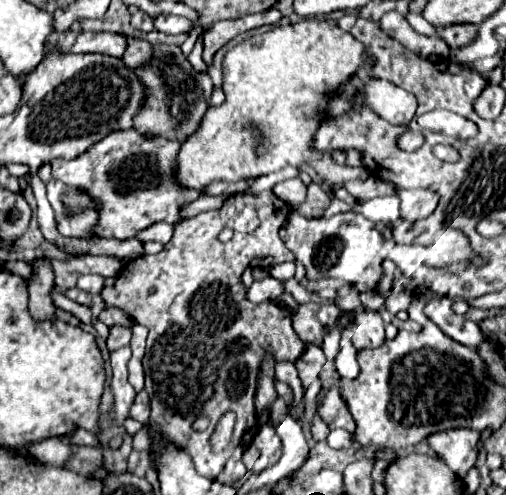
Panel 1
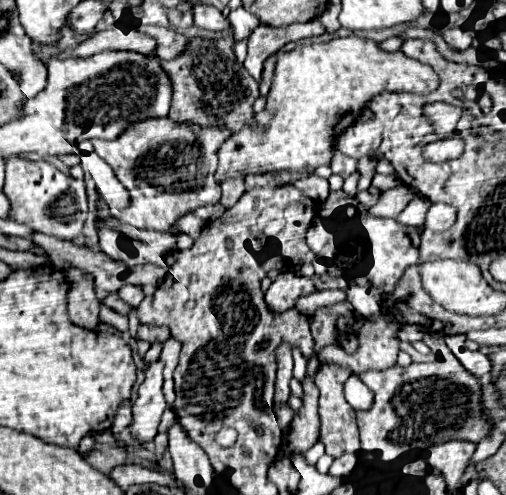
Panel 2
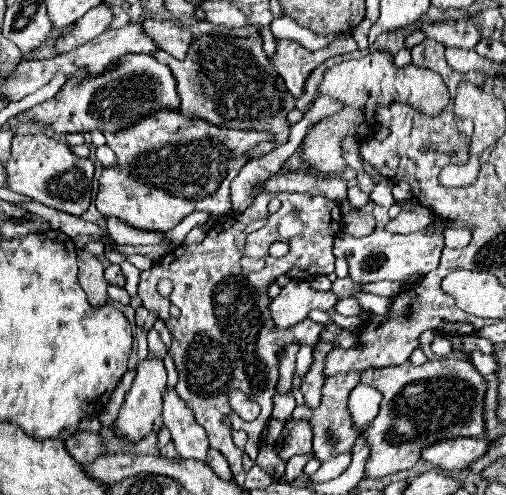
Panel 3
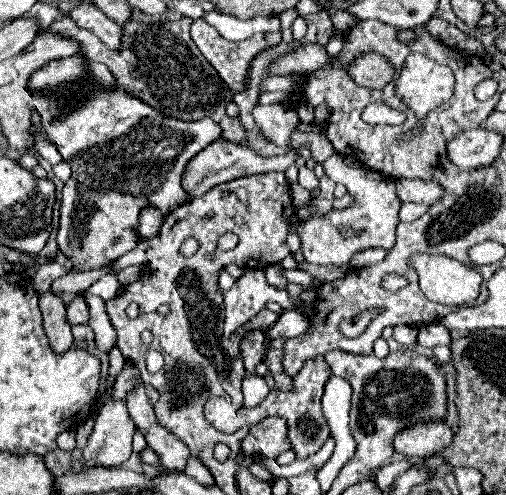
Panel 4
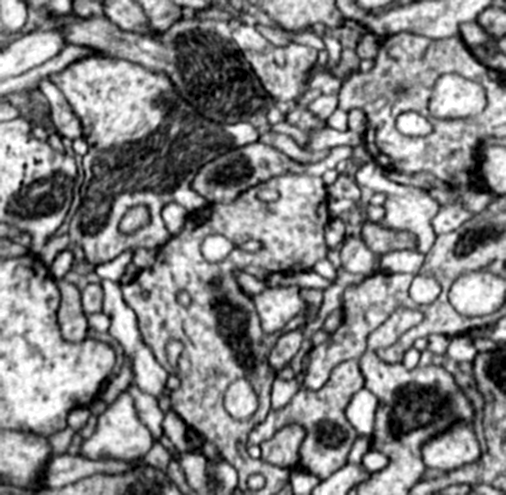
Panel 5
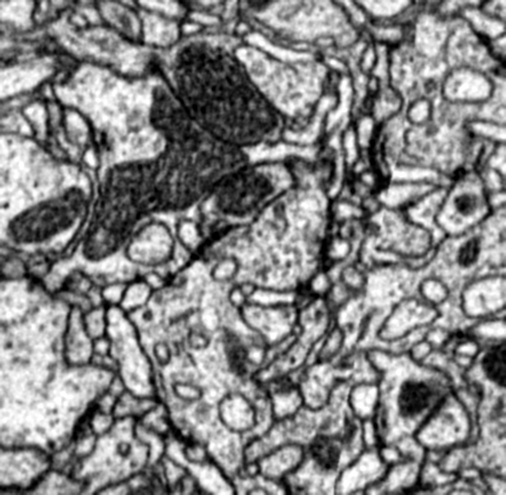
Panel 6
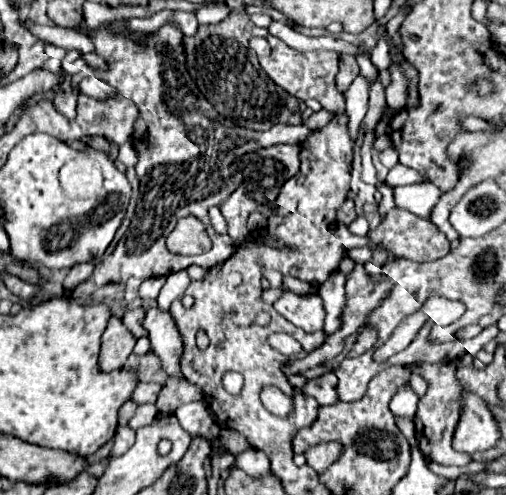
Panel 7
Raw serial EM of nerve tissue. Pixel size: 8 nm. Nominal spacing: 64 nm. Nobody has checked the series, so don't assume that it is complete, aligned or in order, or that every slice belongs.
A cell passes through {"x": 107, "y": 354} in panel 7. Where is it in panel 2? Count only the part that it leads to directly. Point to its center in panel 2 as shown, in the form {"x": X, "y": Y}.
{"x": 84, "y": 306}

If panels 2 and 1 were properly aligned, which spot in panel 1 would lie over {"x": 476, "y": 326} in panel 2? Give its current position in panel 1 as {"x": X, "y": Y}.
{"x": 460, "y": 289}

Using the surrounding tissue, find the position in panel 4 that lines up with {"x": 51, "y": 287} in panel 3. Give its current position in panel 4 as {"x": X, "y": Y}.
{"x": 9, "y": 333}

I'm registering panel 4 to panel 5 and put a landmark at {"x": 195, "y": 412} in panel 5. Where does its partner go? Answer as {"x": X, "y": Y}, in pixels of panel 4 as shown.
{"x": 173, "y": 423}

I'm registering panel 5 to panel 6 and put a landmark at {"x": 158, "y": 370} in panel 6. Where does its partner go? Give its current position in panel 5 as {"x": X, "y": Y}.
{"x": 159, "y": 353}

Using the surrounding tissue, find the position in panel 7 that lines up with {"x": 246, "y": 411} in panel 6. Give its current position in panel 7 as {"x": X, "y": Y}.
{"x": 289, "y": 403}

